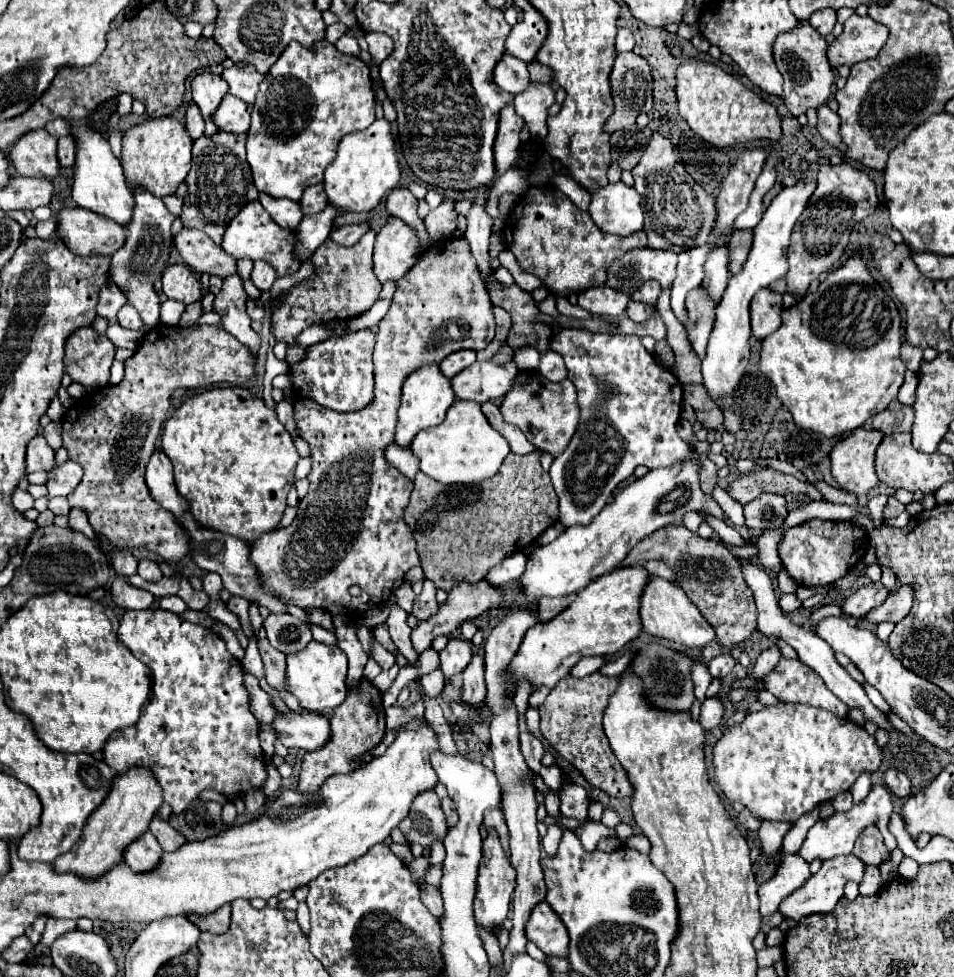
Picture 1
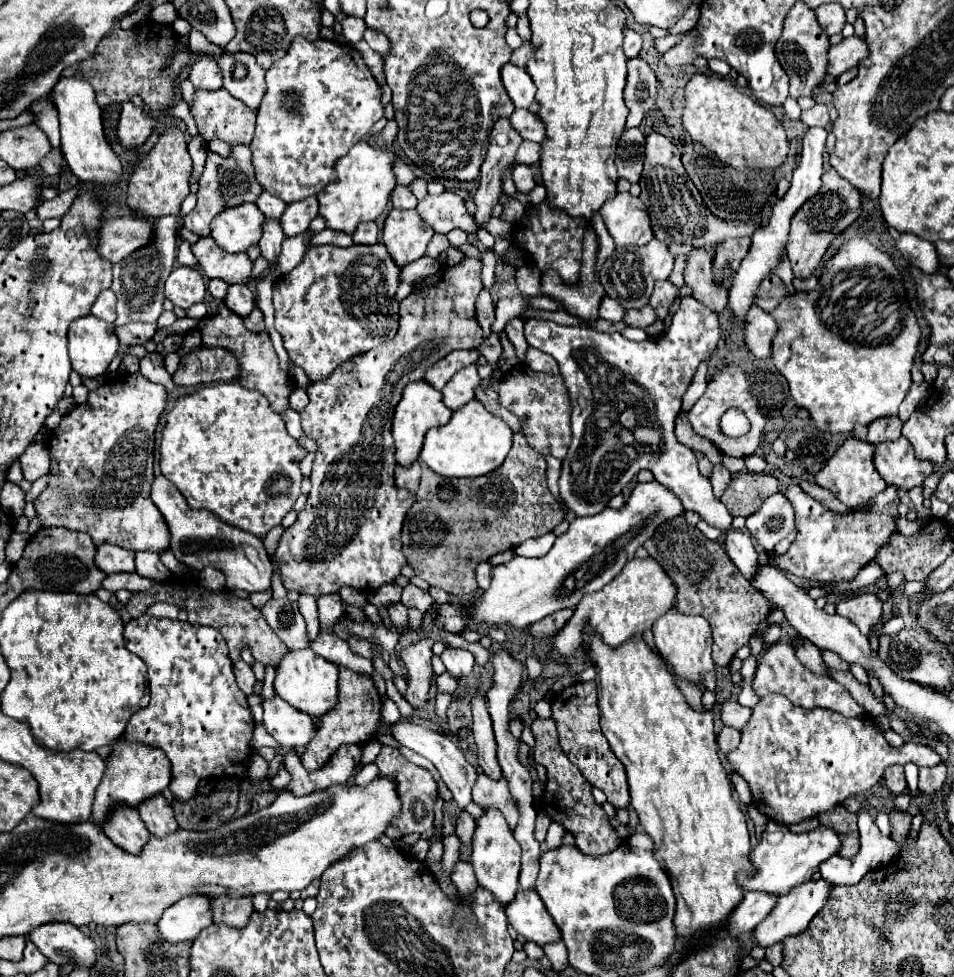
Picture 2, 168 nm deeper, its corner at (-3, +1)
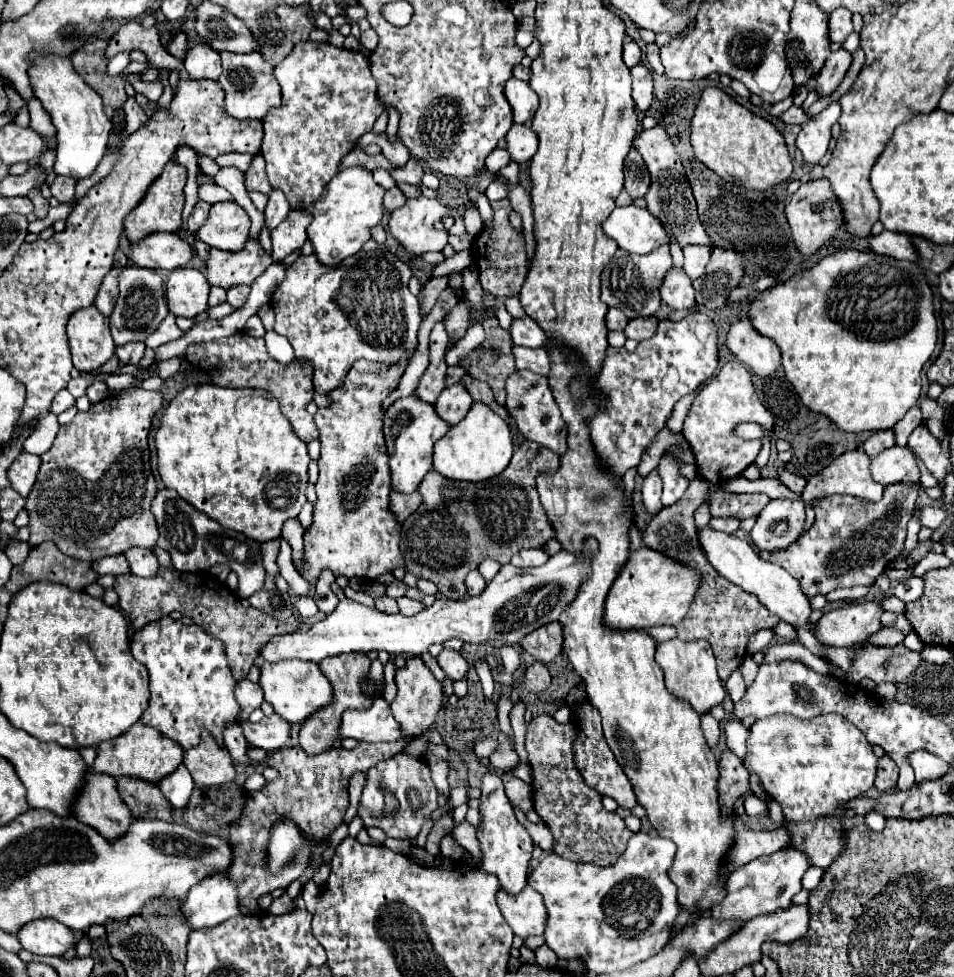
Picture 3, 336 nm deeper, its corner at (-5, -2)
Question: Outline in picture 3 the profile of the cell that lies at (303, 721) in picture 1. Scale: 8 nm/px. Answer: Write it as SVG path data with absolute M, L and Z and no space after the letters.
M276 714L264 718L258 724L242 722L242 728L248 744L254 748L262 748L266 752L274 752L290 740L290 724L286 724L286 720L282 720Z

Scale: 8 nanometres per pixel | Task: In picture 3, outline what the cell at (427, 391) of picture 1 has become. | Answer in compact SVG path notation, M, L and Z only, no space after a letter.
M406 396L396 400L384 416L384 440L390 458L390 474L392 474L392 490L400 494L412 494L418 490L422 478L432 470L432 452L434 442L440 440L448 432L448 424L434 412L432 404L422 404L416 396Z

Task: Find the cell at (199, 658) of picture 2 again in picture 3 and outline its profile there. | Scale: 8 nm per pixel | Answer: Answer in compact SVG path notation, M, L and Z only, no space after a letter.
M166 616L158 620L158 624L148 624L142 632L134 632L130 650L132 656L148 668L150 700L140 720L180 742L184 750L198 744L202 730L208 730L222 742L222 730L228 720L236 720L240 710L234 698L236 680L230 676L222 644L206 636L198 626L186 626Z

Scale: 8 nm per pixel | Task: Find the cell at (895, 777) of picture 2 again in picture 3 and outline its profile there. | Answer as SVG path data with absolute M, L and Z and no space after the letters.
M882 756L878 760L878 772L876 772L874 786L880 792L894 792L896 790L896 780L898 780L898 766L888 756Z

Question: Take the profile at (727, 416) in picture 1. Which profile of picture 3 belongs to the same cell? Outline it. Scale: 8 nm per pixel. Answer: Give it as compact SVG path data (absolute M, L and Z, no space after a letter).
M732 360L726 362L720 372L696 394L696 400L692 402L684 420L682 434L692 448L700 478L710 484L720 484L740 476L756 460L760 452L760 440L742 440L734 434L734 428L744 422L758 422L764 424L764 428L774 426L772 414L764 408L754 392L750 372Z

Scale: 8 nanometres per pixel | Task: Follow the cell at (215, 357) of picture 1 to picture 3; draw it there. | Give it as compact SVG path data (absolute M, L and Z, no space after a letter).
M134 388L120 398L108 396L106 400L92 404L88 412L78 412L70 424L60 426L52 448L40 456L42 464L38 480L26 498L24 508L30 516L30 546L50 540L62 554L74 560L98 560L102 556L122 554L134 546L150 550L156 546L158 528L154 516L150 516L150 502L156 496L156 480L150 470L148 432L160 406L160 392Z

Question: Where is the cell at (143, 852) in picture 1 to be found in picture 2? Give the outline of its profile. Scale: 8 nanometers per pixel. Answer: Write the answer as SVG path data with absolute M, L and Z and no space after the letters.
M116 809L116 821L112 821L112 825L108 825L108 829L104 829L104 833L120 849L124 849L132 855L140 855L144 845L150 841L150 833L148 833L144 821L140 821L138 809L124 809L124 813L120 813L120 809Z

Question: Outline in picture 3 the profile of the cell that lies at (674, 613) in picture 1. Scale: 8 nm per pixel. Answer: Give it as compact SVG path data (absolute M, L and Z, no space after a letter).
M674 638L674 640L662 642L656 648L656 662L664 672L668 692L672 692L672 696L676 696L678 700L686 700L700 716L708 714L714 706L722 704L726 690L720 684L720 678L716 674L716 660L706 640L682 642L680 638Z

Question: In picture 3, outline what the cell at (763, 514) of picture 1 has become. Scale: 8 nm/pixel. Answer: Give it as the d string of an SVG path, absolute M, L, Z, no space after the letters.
M770 500L750 532L758 550L780 550L794 544L804 532L804 504L800 500Z

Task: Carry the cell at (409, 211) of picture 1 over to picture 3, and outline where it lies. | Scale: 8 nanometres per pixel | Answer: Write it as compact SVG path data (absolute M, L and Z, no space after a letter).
M394 186L394 188L390 188L386 194L384 194L384 208L388 210L388 212L394 212L396 208L400 208L402 204L406 202L406 196Z

